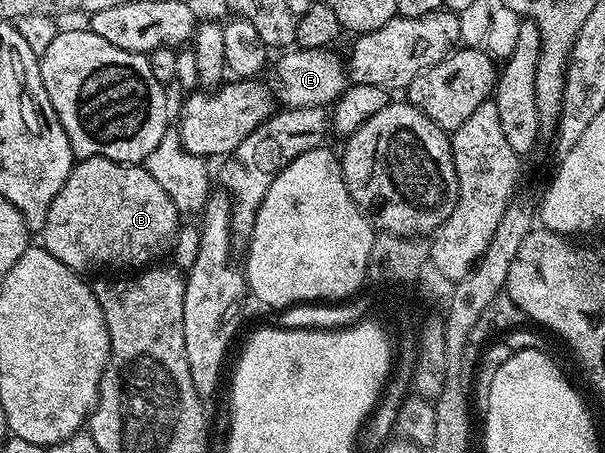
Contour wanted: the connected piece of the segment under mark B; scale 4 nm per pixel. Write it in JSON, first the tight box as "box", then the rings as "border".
{"box":[39,155,182,273],"border":[[[100,155],[74,162],[67,181],[63,181],[63,189],[55,193],[55,201],[51,201],[51,209],[47,209],[47,221],[39,238],[52,255],[63,261],[63,265],[78,273],[97,271],[100,267],[144,269],[164,260],[161,258],[172,252],[173,242],[182,226],[182,213],[177,211],[166,190],[144,165],[116,163]]]}

